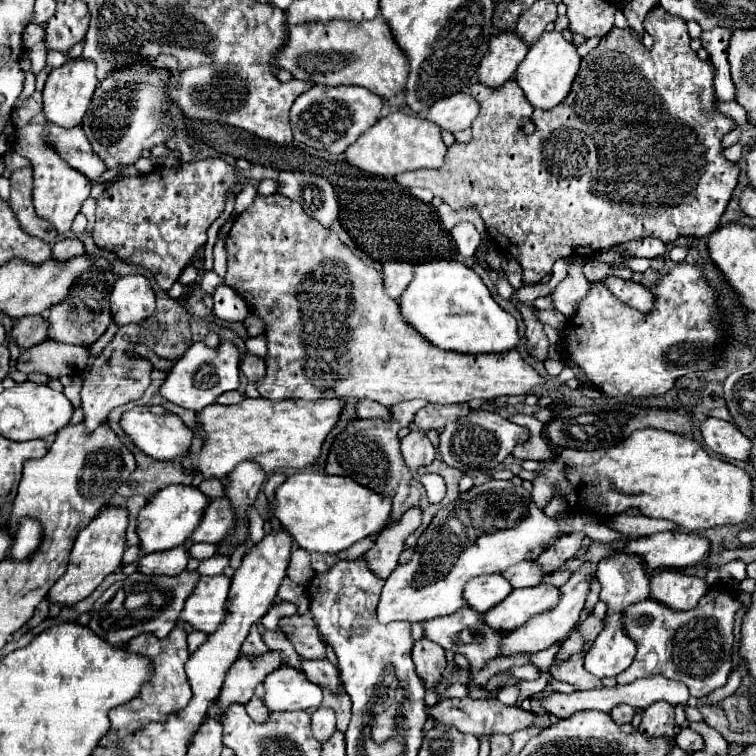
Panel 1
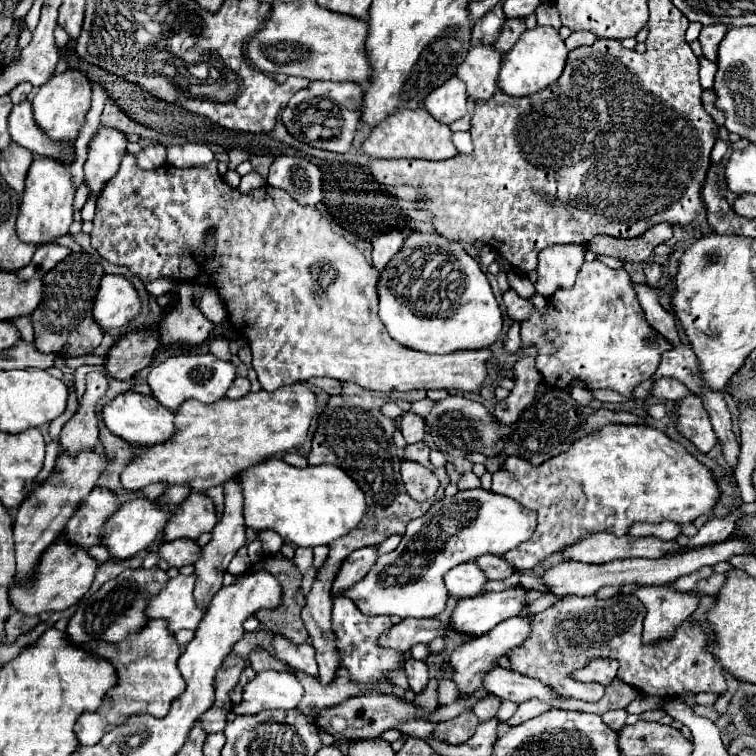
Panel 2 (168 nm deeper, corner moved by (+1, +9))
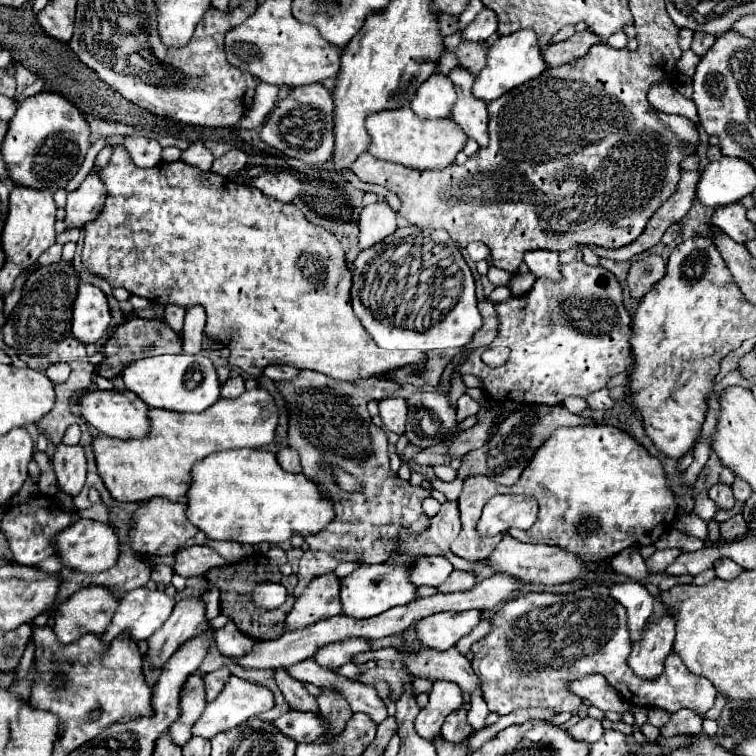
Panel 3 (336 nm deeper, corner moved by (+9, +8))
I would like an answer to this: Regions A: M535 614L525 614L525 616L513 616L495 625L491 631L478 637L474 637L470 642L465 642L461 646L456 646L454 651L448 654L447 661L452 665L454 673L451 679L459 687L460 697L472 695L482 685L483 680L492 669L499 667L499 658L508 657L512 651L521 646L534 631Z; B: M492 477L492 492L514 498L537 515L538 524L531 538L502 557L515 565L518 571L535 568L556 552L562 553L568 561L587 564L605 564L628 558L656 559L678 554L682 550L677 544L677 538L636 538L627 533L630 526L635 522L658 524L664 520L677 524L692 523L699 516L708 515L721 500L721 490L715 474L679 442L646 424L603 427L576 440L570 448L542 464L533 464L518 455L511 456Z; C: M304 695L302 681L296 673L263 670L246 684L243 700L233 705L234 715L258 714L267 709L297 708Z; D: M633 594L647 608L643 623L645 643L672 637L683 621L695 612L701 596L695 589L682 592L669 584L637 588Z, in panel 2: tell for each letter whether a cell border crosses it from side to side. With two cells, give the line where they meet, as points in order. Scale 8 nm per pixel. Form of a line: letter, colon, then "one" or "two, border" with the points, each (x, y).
A: one
B: two, border (627, 534), (625, 533), (620, 536), (606, 532), (587, 534), (566, 547), (562, 552)
C: one
D: one

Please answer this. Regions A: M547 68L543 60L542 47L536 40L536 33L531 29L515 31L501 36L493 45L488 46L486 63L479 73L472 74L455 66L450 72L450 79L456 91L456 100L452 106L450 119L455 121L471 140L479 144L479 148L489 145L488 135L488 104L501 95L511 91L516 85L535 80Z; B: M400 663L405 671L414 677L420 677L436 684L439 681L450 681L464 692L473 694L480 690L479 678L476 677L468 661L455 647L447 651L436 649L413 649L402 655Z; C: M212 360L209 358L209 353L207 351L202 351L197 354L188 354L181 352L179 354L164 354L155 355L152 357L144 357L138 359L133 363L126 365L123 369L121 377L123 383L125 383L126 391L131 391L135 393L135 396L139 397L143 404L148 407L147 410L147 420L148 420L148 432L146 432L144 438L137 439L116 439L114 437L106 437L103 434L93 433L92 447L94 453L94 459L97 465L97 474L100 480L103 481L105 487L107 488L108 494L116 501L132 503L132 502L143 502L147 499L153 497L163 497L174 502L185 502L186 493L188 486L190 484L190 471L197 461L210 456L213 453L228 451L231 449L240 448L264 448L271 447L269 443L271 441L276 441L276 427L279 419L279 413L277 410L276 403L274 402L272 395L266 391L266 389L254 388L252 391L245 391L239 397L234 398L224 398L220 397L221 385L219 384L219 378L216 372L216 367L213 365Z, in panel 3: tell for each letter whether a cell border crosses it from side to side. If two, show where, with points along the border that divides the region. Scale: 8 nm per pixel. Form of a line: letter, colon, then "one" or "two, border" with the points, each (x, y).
A: two, border (476, 74), (471, 83), (470, 92), (488, 103)
B: one
C: two, border (220, 397), (200, 412), (176, 412), (168, 411), (164, 408), (148, 408)

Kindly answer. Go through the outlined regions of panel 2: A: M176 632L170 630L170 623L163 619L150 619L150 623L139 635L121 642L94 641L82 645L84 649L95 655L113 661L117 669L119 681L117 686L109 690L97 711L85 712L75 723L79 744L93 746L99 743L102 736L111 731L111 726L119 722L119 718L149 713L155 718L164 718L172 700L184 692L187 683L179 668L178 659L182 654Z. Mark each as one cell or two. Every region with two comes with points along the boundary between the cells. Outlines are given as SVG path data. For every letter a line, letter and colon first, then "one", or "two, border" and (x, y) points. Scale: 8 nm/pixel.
A: one

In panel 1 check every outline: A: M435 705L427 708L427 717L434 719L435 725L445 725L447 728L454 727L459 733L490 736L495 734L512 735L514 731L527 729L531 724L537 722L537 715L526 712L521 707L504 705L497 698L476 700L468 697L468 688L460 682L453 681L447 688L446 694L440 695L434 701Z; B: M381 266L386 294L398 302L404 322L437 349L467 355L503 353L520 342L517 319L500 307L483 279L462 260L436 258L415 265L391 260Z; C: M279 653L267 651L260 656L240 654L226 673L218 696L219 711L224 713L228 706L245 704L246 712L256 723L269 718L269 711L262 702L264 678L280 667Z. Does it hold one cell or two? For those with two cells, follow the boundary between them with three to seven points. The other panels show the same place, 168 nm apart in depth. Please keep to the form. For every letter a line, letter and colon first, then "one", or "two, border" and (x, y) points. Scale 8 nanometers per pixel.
A: two, border (467, 697), (453, 697), (439, 698)
B: two, border (413, 265), (412, 277), (399, 296), (398, 301)
C: two, border (262, 684), (259, 683), (253, 689), (250, 698), (244, 703)

